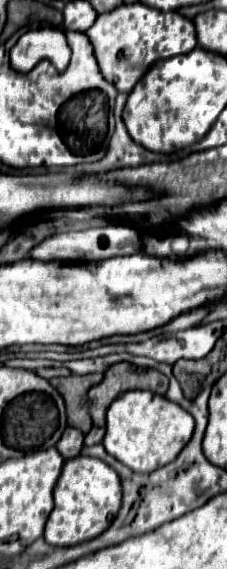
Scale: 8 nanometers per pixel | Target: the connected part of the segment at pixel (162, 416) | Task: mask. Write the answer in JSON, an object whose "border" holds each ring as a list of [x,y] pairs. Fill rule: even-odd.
{"border":[[[129,390],[121,394],[107,410],[105,450],[133,472],[149,474],[163,468],[179,456],[179,450],[191,440],[195,422],[179,404],[147,390]]]}

